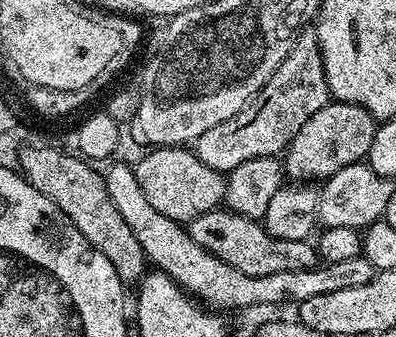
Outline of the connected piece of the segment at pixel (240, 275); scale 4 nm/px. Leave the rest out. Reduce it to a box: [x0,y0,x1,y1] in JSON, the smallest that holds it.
[104,160,376,312]

